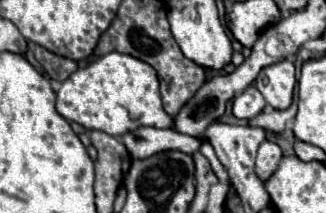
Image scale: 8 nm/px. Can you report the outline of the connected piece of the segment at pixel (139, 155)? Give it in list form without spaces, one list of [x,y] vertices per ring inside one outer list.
[[[144,126],[130,134],[124,134],[122,142],[126,144],[126,150],[134,160],[144,160],[168,150],[194,154],[200,148],[200,140],[194,136],[186,136],[176,130],[160,130],[160,128],[144,128]]]

